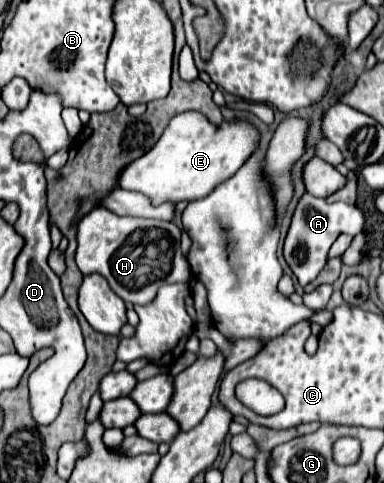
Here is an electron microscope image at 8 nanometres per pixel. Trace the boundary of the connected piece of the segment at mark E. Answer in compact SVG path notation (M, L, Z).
M185 111L171 119L153 149L121 171L119 185L121 189L149 195L155 205L163 201L203 199L209 191L213 191L213 187L217 187L217 183L229 179L229 175L235 175L245 159L257 151L259 139L259 129L247 119L213 125L203 113Z

